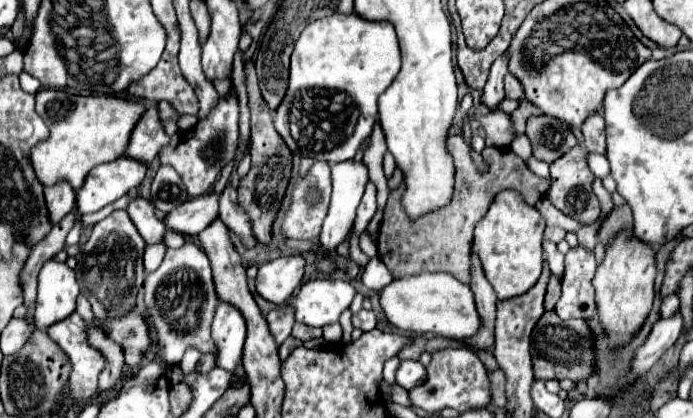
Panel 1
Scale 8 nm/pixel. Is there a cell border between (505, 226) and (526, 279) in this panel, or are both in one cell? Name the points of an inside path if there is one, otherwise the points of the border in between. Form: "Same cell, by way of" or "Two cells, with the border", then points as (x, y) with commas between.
Same cell, by way of (517, 261)

